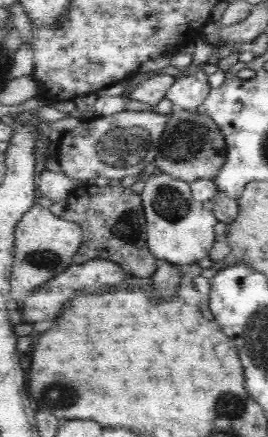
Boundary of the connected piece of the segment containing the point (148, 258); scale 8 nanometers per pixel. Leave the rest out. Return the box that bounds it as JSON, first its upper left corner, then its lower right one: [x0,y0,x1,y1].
[61,183,157,277]

